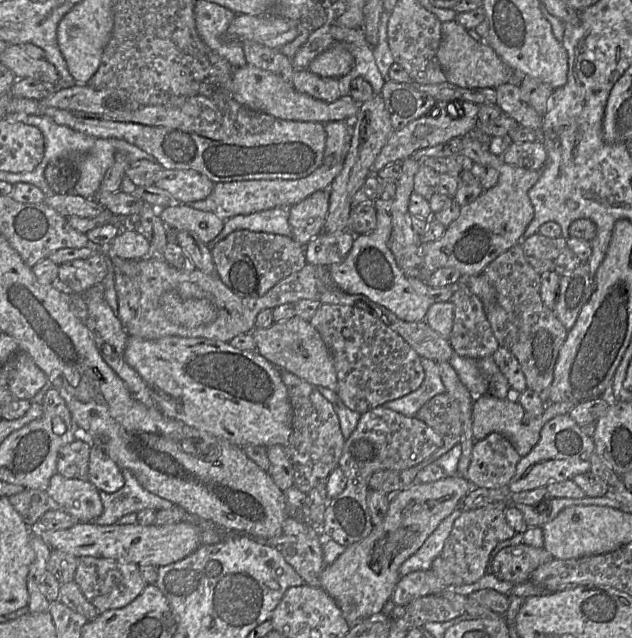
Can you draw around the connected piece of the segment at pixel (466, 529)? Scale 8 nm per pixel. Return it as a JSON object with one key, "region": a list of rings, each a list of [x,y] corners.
{"region":[[[507,501],[489,503],[475,510],[464,511],[455,520],[440,556],[452,573],[462,580],[463,585],[473,584],[482,578],[486,574],[489,557],[497,544],[515,536],[516,532],[505,519],[505,512],[510,505],[511,502]]]}

